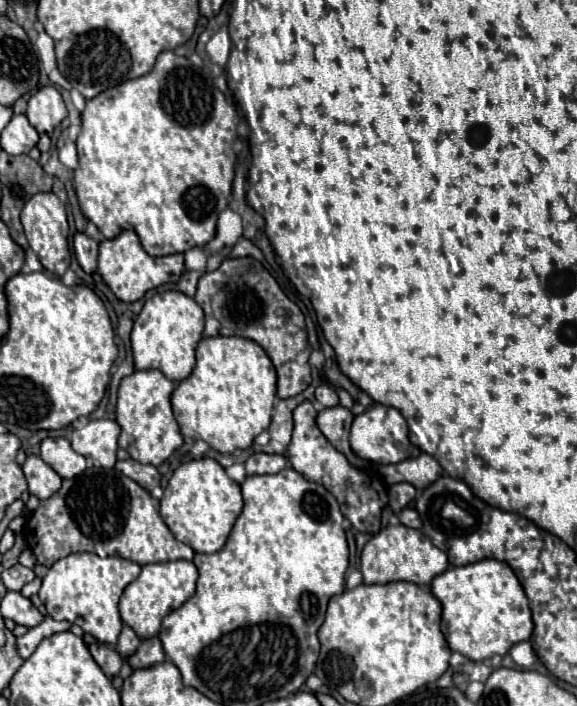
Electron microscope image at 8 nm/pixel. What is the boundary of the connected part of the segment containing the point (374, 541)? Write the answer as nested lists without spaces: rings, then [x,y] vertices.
[[[392,525],[376,533],[362,549],[360,555],[360,571],[364,575],[364,583],[392,583],[392,581],[408,581],[420,587],[428,587],[430,581],[448,569],[448,555],[434,547],[432,541],[418,529],[410,529],[404,525]]]

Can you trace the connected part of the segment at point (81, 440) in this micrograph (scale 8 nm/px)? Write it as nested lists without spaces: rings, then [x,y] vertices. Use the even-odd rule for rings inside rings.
[[[96,419],[72,431],[70,443],[76,453],[86,457],[94,467],[112,469],[116,463],[120,425],[112,419]]]

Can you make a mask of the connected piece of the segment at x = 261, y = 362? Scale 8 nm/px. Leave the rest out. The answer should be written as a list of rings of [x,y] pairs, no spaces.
[[[204,337],[196,349],[196,367],[192,375],[180,381],[172,393],[172,409],[180,433],[190,439],[202,439],[220,453],[248,449],[256,435],[270,425],[276,399],[276,379],[276,369],[258,343],[244,337]]]

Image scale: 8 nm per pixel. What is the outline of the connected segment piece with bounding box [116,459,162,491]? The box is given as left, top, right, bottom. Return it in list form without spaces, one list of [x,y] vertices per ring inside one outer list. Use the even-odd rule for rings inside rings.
[[[126,459],[126,461],[118,461],[116,469],[120,473],[126,473],[130,479],[138,481],[138,485],[142,485],[146,491],[152,491],[154,487],[160,485],[160,471],[154,465],[142,465],[134,459]]]

